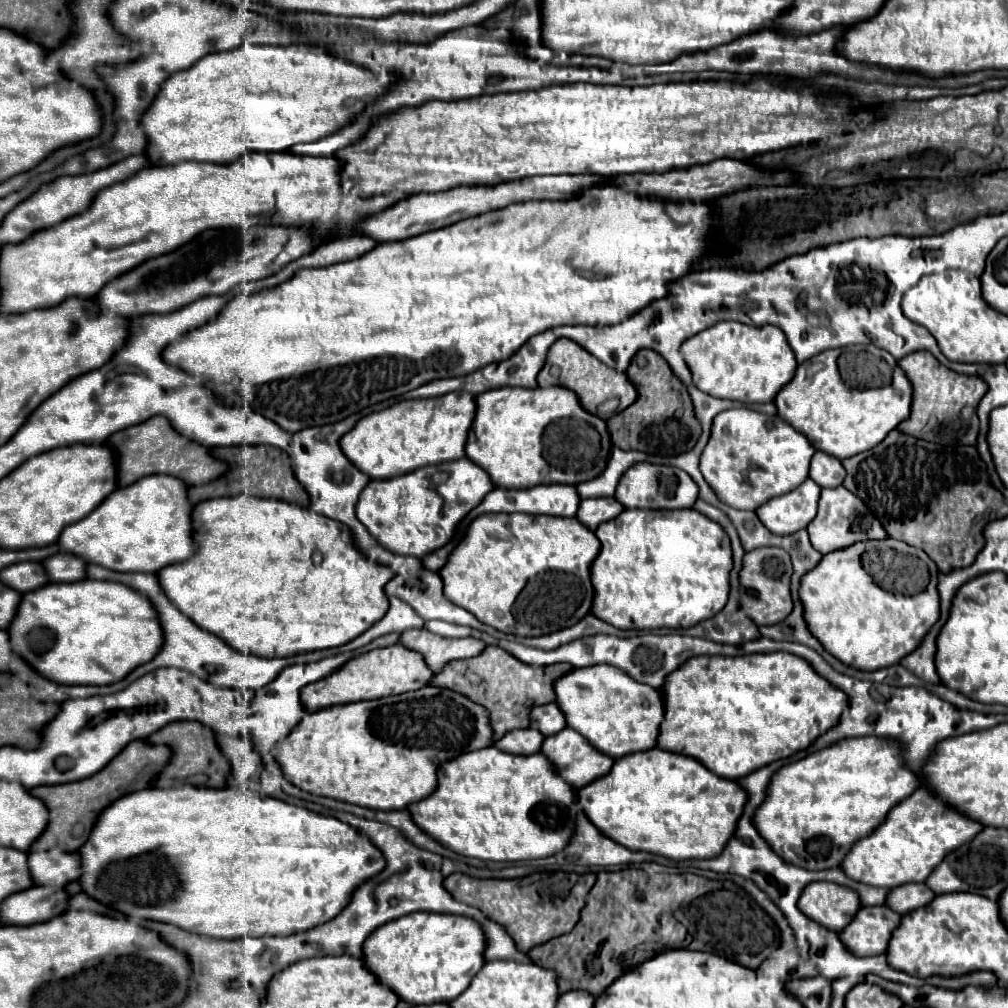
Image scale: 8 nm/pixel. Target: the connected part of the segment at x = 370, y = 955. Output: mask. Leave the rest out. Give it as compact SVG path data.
M409 913L377 927L363 943L365 967L379 977L399 999L423 1003L447 1003L467 989L467 981L483 967L485 935L477 921L459 915Z

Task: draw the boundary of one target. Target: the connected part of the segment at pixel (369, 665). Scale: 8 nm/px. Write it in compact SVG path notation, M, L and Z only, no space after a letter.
M391 645L385 649L367 651L355 659L347 661L345 665L335 669L325 679L305 685L301 689L301 705L305 707L305 711L311 713L315 709L323 709L323 707L331 707L331 705L363 701L363 699L379 699L379 697L387 697L387 695L395 695L395 693L403 693L403 691L421 689L423 685L427 685L431 681L431 677L433 677L433 673L427 669L427 665L423 663L419 653L405 649L403 645Z

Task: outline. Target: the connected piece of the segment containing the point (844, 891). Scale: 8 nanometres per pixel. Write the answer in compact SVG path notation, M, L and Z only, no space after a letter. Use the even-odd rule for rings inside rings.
M809 883L799 897L803 915L837 933L851 923L859 907L857 893L837 883Z

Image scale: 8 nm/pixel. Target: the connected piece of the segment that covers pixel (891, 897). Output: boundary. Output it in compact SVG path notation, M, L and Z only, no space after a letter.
M905 883L905 885L889 889L885 905L889 909L893 909L895 913L905 915L913 909L927 905L933 897L935 897L935 893L925 883Z

